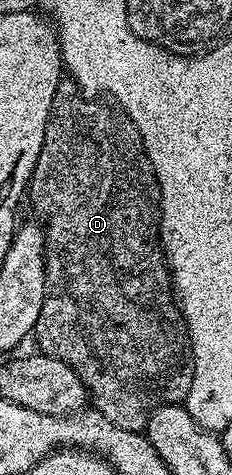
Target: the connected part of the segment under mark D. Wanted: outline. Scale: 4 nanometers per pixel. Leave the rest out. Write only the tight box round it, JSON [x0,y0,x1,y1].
[28,93,192,433]

